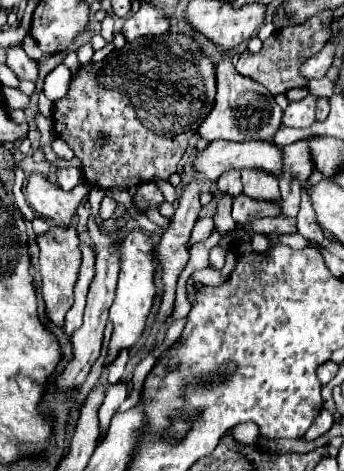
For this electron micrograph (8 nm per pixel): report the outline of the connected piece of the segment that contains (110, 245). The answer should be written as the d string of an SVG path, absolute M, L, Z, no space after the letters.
M92 218L88 220L88 234L90 234L90 238L94 242L94 250L96 250L96 276L94 276L94 280L90 284L90 290L88 290L88 304L86 304L86 312L84 312L84 324L72 336L72 354L74 356L56 378L56 388L64 390L64 392L82 386L82 382L86 380L86 376L90 372L90 366L100 356L104 328L106 328L106 322L108 322L108 310L110 310L110 306L114 302L114 296L116 296L116 284L118 284L118 272L120 272L120 244L122 244L124 238L112 238L112 236L102 234Z

